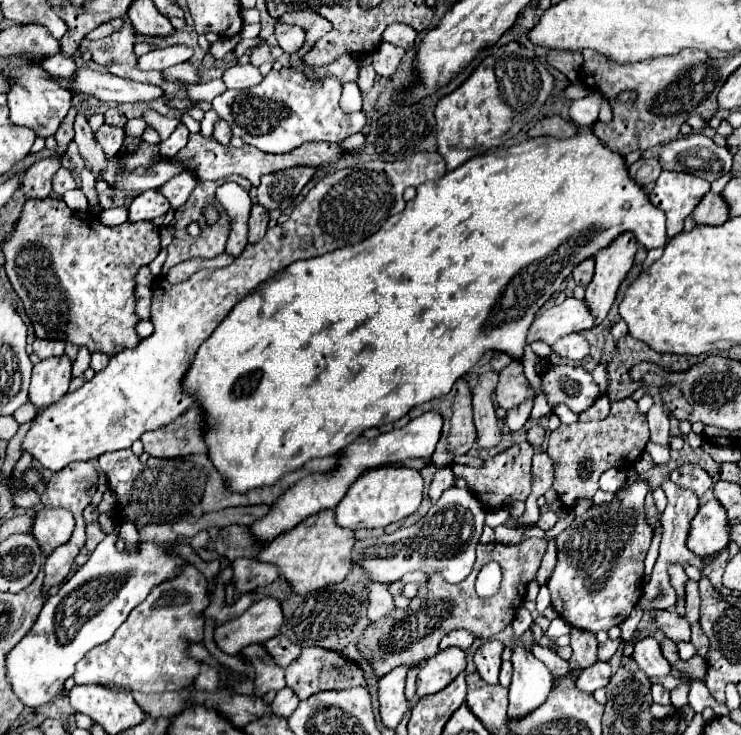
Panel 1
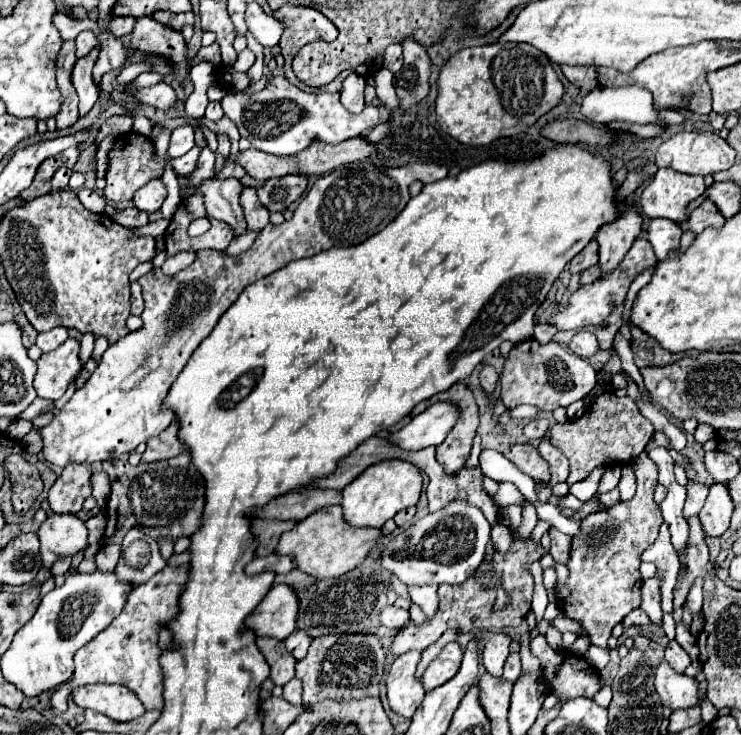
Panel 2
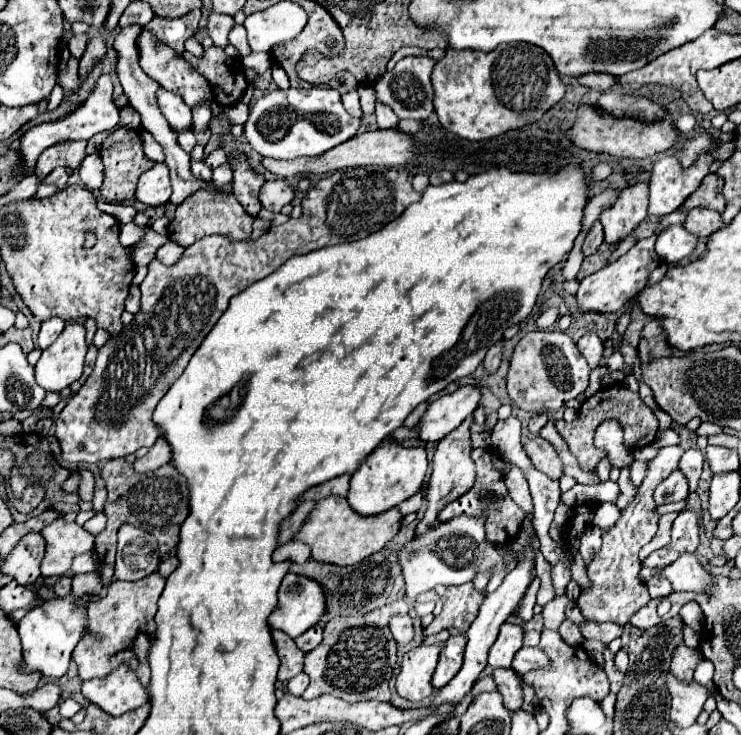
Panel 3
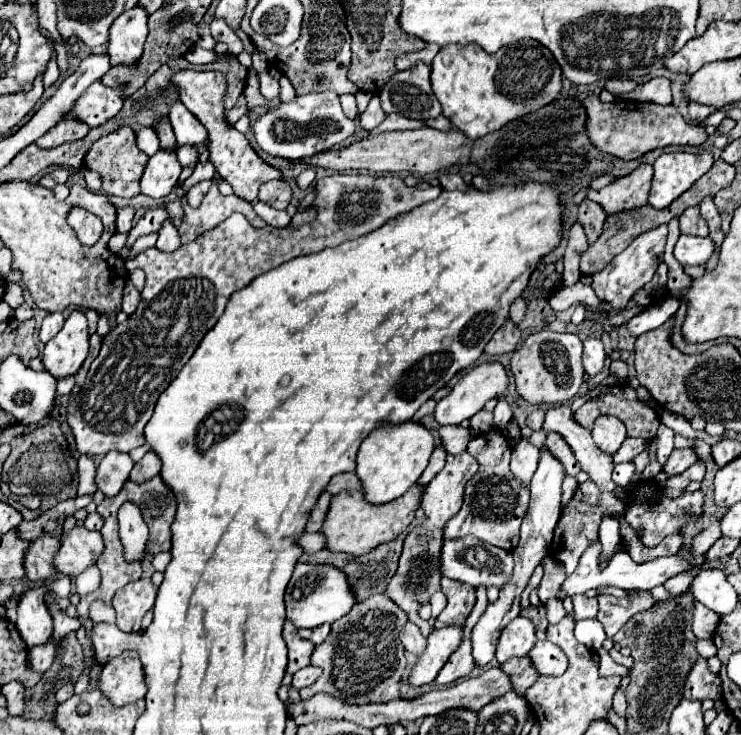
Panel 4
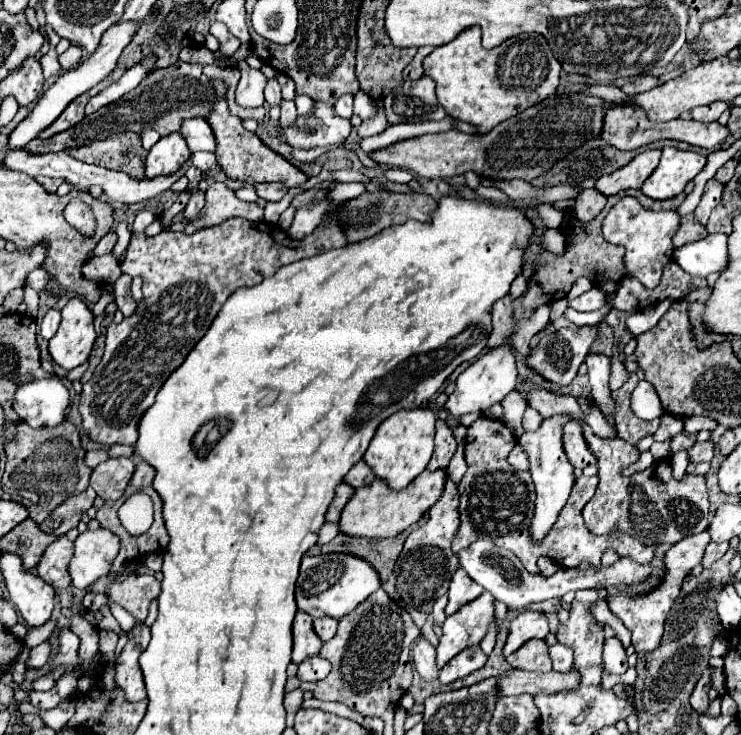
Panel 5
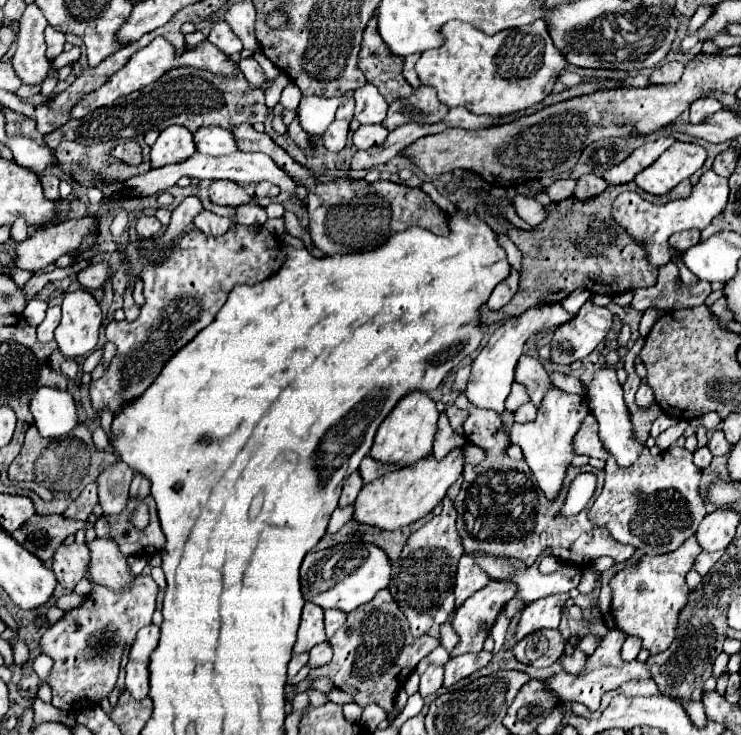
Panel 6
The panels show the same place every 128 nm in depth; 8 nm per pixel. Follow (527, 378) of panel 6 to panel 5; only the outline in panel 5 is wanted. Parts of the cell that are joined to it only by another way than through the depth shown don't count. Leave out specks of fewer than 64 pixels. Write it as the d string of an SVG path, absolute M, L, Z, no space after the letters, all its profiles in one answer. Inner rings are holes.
M540 388L528 390L528 396L530 396L530 406L536 408L544 418L552 418L556 414L566 414L570 420L576 420L582 424L584 440L588 444L588 450L596 456L598 478L600 478L594 498L582 510L586 526L592 534L608 534L614 526L618 526L620 530L628 532L642 544L656 546L656 544L676 544L684 536L698 534L708 528L708 494L706 494L704 476L686 474L684 480L674 480L672 466L666 460L666 462L654 462L644 472L624 478L624 476L620 476L620 468L636 462L640 456L640 452L632 444L628 444L620 438L602 440L602 438L594 436L590 426L586 424L586 418L584 418L584 412L582 412L578 400L572 396L556 396L556 394L552 394L548 390L540 390ZM654 466L656 466L656 470L654 470ZM632 502L634 502L634 518L630 514Z

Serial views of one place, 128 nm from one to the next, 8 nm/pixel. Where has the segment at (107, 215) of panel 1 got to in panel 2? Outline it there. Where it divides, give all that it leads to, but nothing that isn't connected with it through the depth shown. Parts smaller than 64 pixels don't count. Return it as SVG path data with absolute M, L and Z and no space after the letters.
M126 208L126 210L118 210L114 214L110 214L110 218L122 226L128 228L138 228L138 226L146 226L148 224L148 214L136 210L136 208Z

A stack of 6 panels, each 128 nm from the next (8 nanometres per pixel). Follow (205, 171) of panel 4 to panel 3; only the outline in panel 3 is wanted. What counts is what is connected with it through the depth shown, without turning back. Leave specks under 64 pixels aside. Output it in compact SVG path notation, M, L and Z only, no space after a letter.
M220 146L220 148L216 148L216 150L206 158L206 164L208 164L210 168L216 168L216 166L224 164L226 160L228 160L228 154L226 154L226 150Z

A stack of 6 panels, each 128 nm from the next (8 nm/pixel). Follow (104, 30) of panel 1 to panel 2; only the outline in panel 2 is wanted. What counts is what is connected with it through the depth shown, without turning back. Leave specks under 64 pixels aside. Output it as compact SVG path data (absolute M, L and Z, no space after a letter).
M132 16L112 18L112 20L110 20L110 32L112 32L116 38L120 38L120 36L124 36L124 34L130 34L132 28L134 28L134 22L136 22L136 18L132 18Z

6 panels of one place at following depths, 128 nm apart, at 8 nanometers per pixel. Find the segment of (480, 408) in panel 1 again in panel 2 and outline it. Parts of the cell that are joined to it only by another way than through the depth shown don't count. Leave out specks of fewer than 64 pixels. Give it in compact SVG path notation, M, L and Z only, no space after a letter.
M484 366L482 368L482 372L480 372L480 384L482 384L482 390L488 394L488 398L490 398L490 394L494 392L494 388L496 388L496 384L498 384L498 372L492 368L492 366Z

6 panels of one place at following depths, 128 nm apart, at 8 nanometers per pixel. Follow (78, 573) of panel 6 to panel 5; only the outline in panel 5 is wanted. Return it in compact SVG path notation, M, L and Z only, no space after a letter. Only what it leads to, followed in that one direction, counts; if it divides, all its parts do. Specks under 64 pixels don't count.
M66 536L54 540L42 554L38 562L38 576L46 580L56 590L68 588L68 560L72 558L72 542Z

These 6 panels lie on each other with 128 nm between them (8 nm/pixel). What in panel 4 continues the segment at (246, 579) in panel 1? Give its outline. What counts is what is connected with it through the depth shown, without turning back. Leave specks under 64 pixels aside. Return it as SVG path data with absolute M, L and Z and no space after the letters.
M302 534L296 544L306 552L306 554L314 554L318 550L324 548L324 536L320 534Z

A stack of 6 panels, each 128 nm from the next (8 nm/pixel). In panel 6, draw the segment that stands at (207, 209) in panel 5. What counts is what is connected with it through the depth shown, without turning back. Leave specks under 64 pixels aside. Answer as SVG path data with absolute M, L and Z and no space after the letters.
M214 180L210 186L210 200L218 206L236 208L240 204L248 204L250 196L232 180Z

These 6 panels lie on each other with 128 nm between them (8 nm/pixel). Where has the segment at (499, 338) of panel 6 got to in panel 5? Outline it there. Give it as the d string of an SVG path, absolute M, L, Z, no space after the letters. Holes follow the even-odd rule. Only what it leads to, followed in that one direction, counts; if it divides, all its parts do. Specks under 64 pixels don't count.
M604 304L600 310L594 310L594 312L576 312L572 308L566 310L566 318L570 318L576 326L594 326L594 324L600 324L604 322L604 318L610 314L612 306ZM496 348L470 364L456 380L454 392L448 396L444 408L452 416L464 416L468 412L486 412L492 404L500 402L516 386L516 358L512 348Z

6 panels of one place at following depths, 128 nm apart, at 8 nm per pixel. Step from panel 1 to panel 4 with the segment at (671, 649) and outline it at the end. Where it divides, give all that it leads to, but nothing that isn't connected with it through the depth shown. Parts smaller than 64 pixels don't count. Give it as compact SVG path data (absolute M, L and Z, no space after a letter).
M696 658L696 662L692 664L690 672L686 674L684 696L688 696L690 700L700 701L722 699L721 680L716 674L712 674L708 670L704 658Z

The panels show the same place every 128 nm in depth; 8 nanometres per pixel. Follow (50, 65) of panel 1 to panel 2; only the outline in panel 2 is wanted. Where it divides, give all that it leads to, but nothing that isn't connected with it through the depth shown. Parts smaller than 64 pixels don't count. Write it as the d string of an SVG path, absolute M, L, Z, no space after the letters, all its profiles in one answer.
M100 48L92 50L88 56L76 60L76 64L72 68L74 70L72 72L72 84L74 84L74 88L80 96L80 110L78 110L80 118L86 116L92 110L92 106L98 100L98 94L100 94L98 88L94 86L94 82L92 82L92 66L98 58L98 52L100 52Z

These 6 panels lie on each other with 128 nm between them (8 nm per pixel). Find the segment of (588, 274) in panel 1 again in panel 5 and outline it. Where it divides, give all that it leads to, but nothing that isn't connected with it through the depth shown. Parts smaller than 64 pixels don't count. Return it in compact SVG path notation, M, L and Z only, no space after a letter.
M586 188L578 198L576 198L576 208L574 208L574 216L580 222L590 222L594 220L602 208L606 204L606 196L600 196L600 192L596 192L594 188Z

